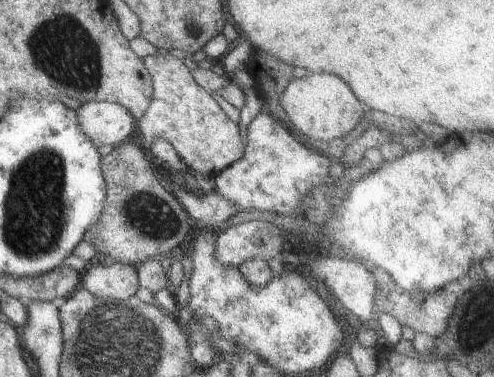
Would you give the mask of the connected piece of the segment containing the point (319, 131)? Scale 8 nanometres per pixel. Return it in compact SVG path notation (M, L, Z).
M312 74L293 78L279 96L278 103L287 114L287 119L302 136L312 141L330 141L350 135L369 109L352 89L332 74Z

